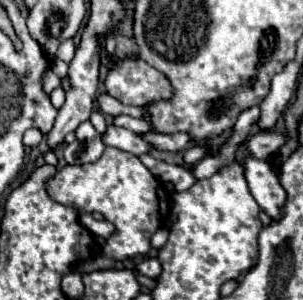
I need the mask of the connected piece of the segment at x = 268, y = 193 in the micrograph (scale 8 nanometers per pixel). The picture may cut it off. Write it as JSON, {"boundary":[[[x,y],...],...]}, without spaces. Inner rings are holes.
{"boundary":[[[246,156],[244,162],[244,174],[248,188],[260,208],[270,216],[270,218],[280,218],[280,208],[286,200],[286,192],[278,182],[278,176],[274,174],[272,166],[268,160],[258,160],[254,156]]]}

